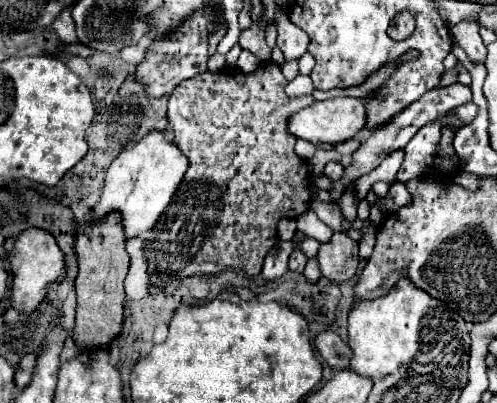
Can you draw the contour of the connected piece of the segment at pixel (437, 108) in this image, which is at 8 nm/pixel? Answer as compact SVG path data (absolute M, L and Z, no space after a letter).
M455 82L455 84L451 84L451 86L431 88L431 92L425 92L419 100L411 102L403 112L399 112L397 116L393 116L387 124L383 124L381 128L373 130L371 136L369 136L367 140L363 140L361 148L353 154L353 164L351 164L349 168L345 168L345 176L343 176L339 182L333 182L333 192L331 192L333 202L341 196L341 192L343 192L353 180L357 180L359 176L367 174L371 168L379 166L389 152L393 152L395 148L403 148L403 146L411 140L411 136L415 136L415 132L417 132L423 124L429 124L431 120L443 118L443 116L449 114L453 108L457 108L457 106L461 106L461 104L467 104L469 100L471 100L471 88L465 86L465 84L459 84L459 82Z

